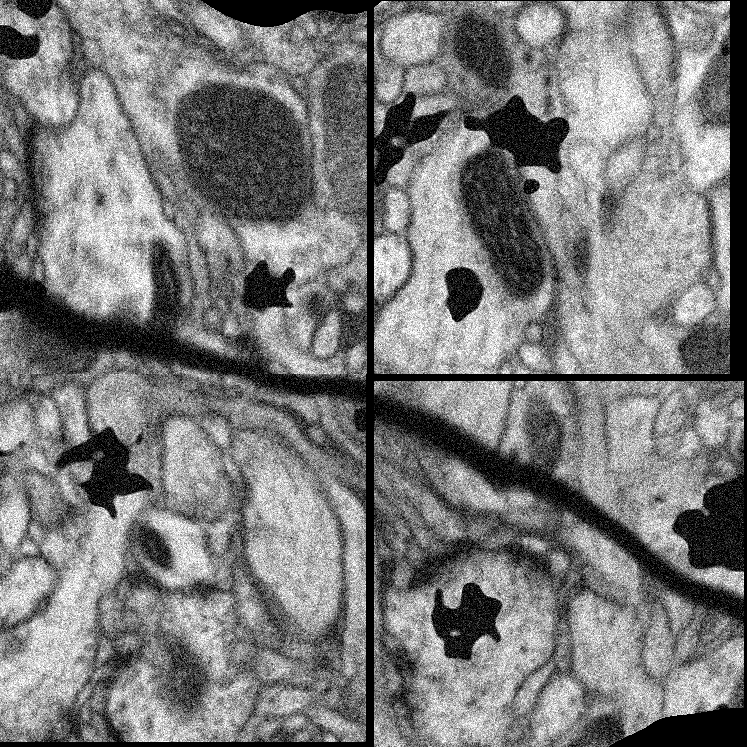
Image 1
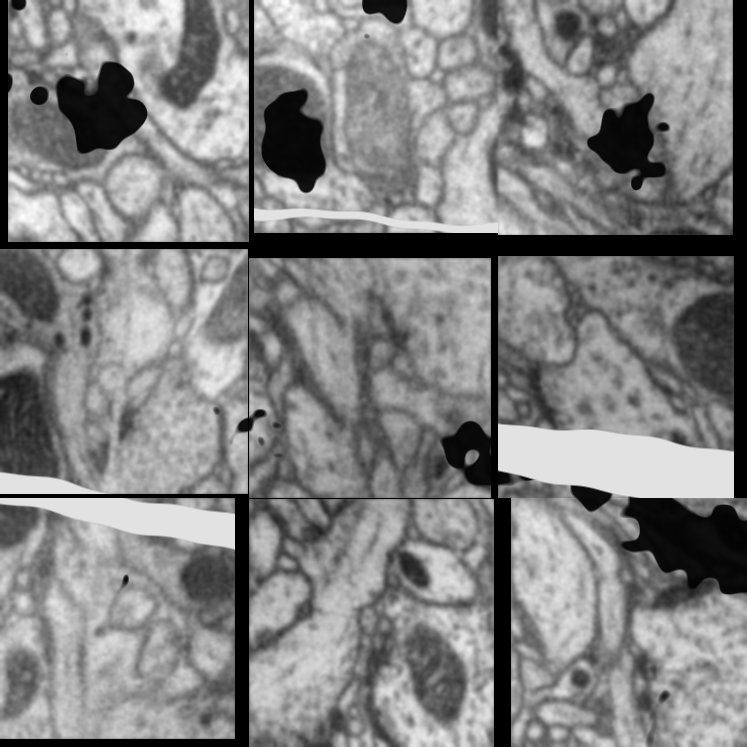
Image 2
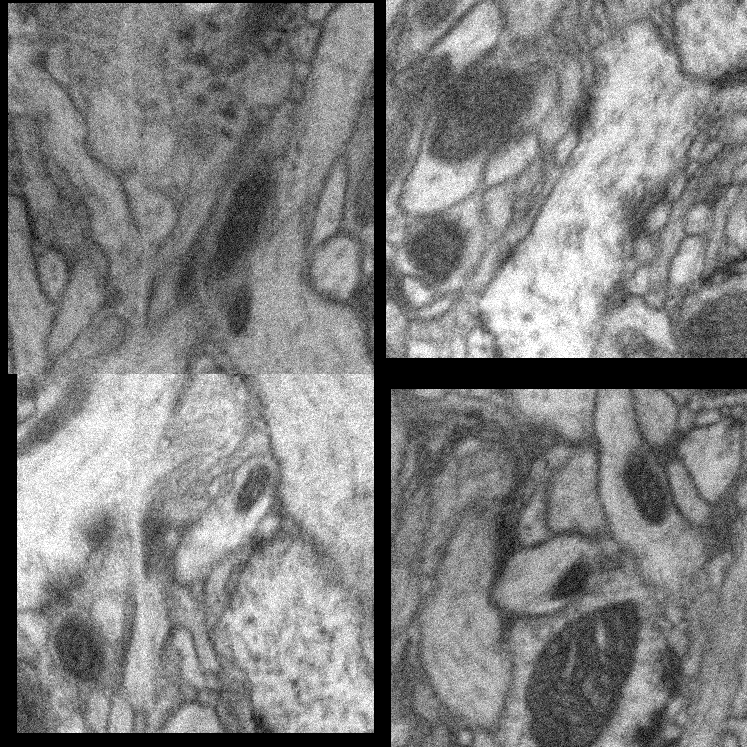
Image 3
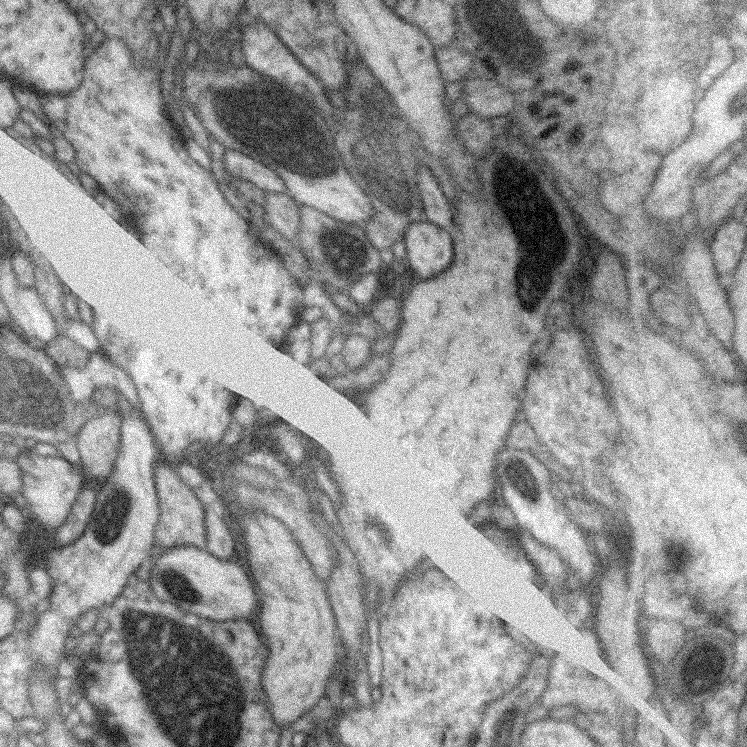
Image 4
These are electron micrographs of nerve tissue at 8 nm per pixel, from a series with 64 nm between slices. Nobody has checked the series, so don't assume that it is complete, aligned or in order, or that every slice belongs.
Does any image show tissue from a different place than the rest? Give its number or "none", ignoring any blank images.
none

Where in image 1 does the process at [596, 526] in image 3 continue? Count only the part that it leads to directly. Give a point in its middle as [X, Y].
[194, 474]

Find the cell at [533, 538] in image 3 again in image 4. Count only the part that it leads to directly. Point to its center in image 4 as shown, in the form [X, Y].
[220, 543]

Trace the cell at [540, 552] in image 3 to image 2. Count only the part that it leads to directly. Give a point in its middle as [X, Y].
[434, 575]

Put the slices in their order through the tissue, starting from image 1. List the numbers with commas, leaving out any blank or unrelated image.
1, 2, 4, 3

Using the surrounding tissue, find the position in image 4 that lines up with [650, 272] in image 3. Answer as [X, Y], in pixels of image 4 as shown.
[76, 328]

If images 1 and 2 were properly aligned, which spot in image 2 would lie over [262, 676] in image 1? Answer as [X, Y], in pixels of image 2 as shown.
[524, 683]

